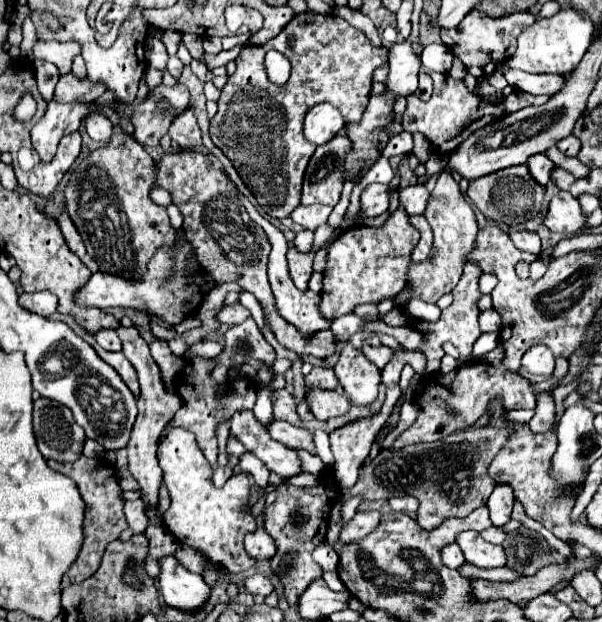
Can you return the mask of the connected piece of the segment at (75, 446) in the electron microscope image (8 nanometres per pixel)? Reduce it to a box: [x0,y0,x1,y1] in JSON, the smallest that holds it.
[33,397,85,463]

